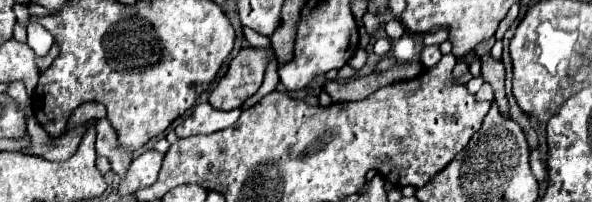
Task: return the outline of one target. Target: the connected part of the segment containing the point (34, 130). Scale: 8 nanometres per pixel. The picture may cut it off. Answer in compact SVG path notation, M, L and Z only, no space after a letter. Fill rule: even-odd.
M34 115L27 119L26 124L31 142L21 152L35 154L35 156L41 156L47 160L67 160L71 154L75 154L75 150L79 146L79 138L89 128L89 124L79 124L73 130L69 130L67 134L63 134L61 138L51 138L41 128Z

